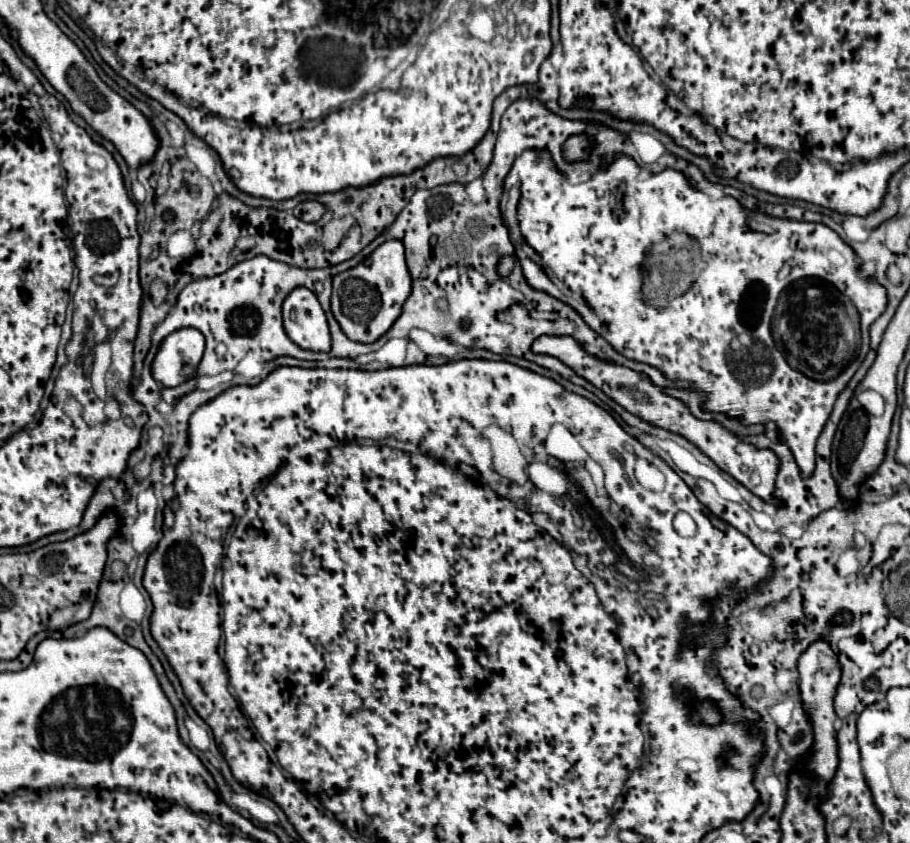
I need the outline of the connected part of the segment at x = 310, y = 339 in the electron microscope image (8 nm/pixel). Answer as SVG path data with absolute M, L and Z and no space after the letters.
M293 289L283 303L283 327L293 343L309 351L329 351L331 335L327 317L317 297L305 289Z

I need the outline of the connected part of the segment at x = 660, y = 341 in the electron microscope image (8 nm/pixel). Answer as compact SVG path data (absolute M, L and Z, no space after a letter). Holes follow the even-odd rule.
M527 149L527 151L523 151L523 155L519 155L519 157L515 159L515 163L513 163L513 167L511 167L511 171L509 171L509 175L507 175L505 181L503 181L501 207L503 207L503 203L507 203L507 193L509 193L509 189L515 189L515 187L517 187L519 193L521 193L519 203L517 203L517 221L519 221L519 227L521 227L521 235L525 237L527 245L529 245L535 253L539 253L543 265L545 265L547 269L551 269L551 271L555 273L555 277L559 277L559 279L567 285L567 289L569 289L571 293L575 293L575 297L569 297L569 295L565 295L565 293L559 293L559 289L557 289L557 291L553 291L553 297L561 299L563 303L567 303L569 307L573 307L575 311L579 311L579 315L583 317L583 321L585 321L595 333L599 333L617 353L625 355L627 359L633 359L633 361L639 361L639 363L647 363L647 365L659 369L667 379L671 379L671 381L675 381L675 383L687 381L689 387L691 387L695 393L699 393L699 395L705 397L703 411L721 413L721 415L725 415L725 417L729 417L729 419L737 419L743 427L753 427L753 425L759 425L759 423L767 425L769 421L773 421L775 427L777 427L777 431L781 433L781 437L783 437L785 443L789 445L789 449L791 449L791 453L793 453L793 457L795 457L795 461L797 461L797 465L799 465L799 469L801 469L801 475L803 475L805 479L811 477L811 475L813 475L813 469L815 469L815 443L817 443L817 437L819 437L819 433L823 431L823 427L825 427L825 423L827 423L827 419L829 419L829 415L831 415L831 411L833 411L835 399L837 399L839 393L847 387L847 383L851 381L851 377L855 375L855 371L859 369L859 365L863 363L863 359L865 359L865 355L867 355L867 351L869 351L869 327L871 327L871 323L873 323L875 319L879 319L881 313L883 313L885 307L887 307L887 291L885 291L885 287L879 285L879 283L877 283L875 279L871 279L871 277L861 277L861 275L859 275L859 261L857 261L855 251L839 237L839 233L835 233L831 227L827 227L827 225L823 225L823 223L807 223L807 221L793 221L793 219L775 219L775 217L771 217L771 215L767 215L767 213L745 209L745 207L743 207L735 197L731 197L731 195L725 195L725 197L713 201L713 199L709 199L703 191L695 189L685 173L681 173L681 171L677 171L677 169L671 169L671 167L663 169L661 173L653 173L653 175L649 175L647 179L639 179L639 173L641 173L641 167L637 165L637 161L635 161L633 157L623 155L623 153L617 153L615 159L613 159L605 169L599 169L597 173L593 173L593 177L591 177L589 181L579 183L579 185L573 185L573 183L567 183L567 179L563 177L563 173L557 169L557 165L555 165L555 161L551 159L551 153L549 153L549 151L543 151L543 149ZM673 231L687 233L689 237L693 237L693 239L699 243L699 247L701 247L701 251L703 251L703 259L707 261L707 267L705 267L705 271L701 271L701 275L697 277L697 281L693 283L693 287L691 287L685 295L673 299L671 305L669 305L667 309L657 311L657 309L647 307L647 305L643 303L643 299L641 299L641 281L639 281L641 267L639 267L639 265L641 265L641 261L643 261L643 257L645 257L645 255L643 255L645 249L647 249L651 243L663 241L663 237L665 237L667 233L673 233ZM793 235L797 235L797 241L799 241L799 239L811 239L811 249L810 247L807 249L809 253L806 249L803 249L803 246L796 246L795 251L791 249L791 237L793 237ZM789 257L792 257L792 269L789 274L790 282L802 277L827 279L829 283L833 283L835 287L839 287L839 291L843 291L843 295L847 295L847 297L855 303L855 307L857 307L857 311L859 311L859 315L861 315L861 335L863 335L861 347L859 347L859 351L855 353L855 359L853 359L835 379L829 379L827 383L819 383L819 381L815 381L815 379L807 379L803 373L799 373L799 371L787 367L787 361L783 359L783 355L781 355L781 353L775 349L775 345L771 343L771 317L773 317L773 311L775 311L775 303L777 303L777 299L779 299L779 293L790 284L787 283L787 281L781 281L781 279L777 277L777 273L779 273L779 269L785 265L785 261L787 261Z

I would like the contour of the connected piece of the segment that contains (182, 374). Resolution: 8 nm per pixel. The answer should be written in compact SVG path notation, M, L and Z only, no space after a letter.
M185 327L173 331L161 343L155 361L153 377L165 387L177 387L197 375L197 367L203 359L205 339L201 331Z

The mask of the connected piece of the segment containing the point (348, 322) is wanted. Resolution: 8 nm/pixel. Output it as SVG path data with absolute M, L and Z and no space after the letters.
M389 239L379 245L369 257L365 257L357 267L333 277L331 313L351 341L375 343L391 329L395 319L401 315L401 307L409 293L411 273L405 263L403 243L399 243L397 239Z

